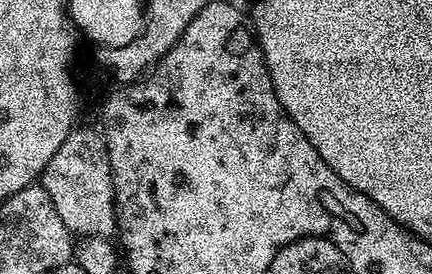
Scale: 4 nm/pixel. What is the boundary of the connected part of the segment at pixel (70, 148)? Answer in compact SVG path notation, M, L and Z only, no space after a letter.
M81 127L75 128L68 135L68 139L64 139L64 143L60 143L60 151L56 151L56 155L52 155L52 159L48 159L48 167L44 167L40 184L43 189L48 191L48 195L52 199L52 207L56 207L56 215L60 215L60 219L64 219L64 227L68 227L71 234L77 235L79 238L100 236L110 239L115 236L114 195L111 192L114 184L110 178L108 151L101 144L94 145L94 137L88 130L81 129Z

